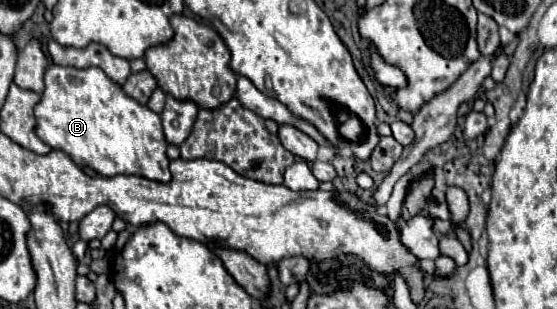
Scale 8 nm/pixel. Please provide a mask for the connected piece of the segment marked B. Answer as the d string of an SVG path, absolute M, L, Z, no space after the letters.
M49 65L45 71L45 91L41 95L41 103L35 107L37 117L37 135L53 149L65 151L79 167L91 167L103 177L115 175L137 175L159 183L169 183L173 177L169 171L167 157L167 139L161 127L161 119L157 113L139 105L135 99L127 97L123 89L113 83L99 67L75 69L63 65Z

